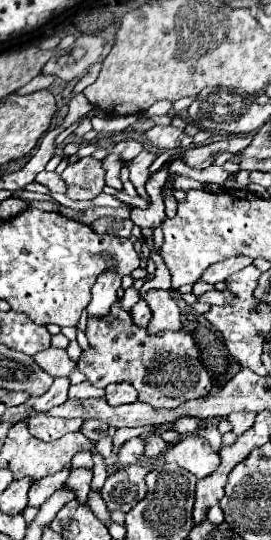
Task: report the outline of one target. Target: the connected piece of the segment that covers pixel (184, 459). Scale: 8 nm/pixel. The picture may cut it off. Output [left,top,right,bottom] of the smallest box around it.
[163,434,219,478]

